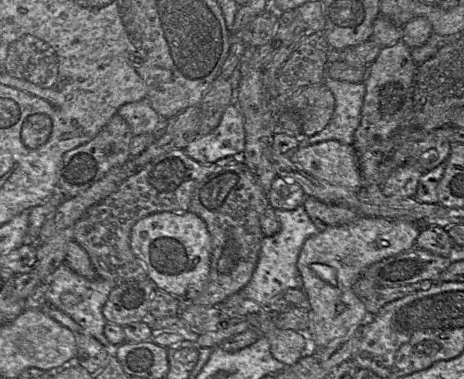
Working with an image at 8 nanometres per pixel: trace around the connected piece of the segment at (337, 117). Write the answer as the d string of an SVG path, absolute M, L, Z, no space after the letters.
M331 49L324 68L323 83L331 90L335 98L335 108L329 124L319 133L310 137L301 137L300 145L317 144L336 140L352 145L354 134L361 120L361 109L365 95L365 84L350 83L331 78L327 74L328 66L341 59L341 52Z

